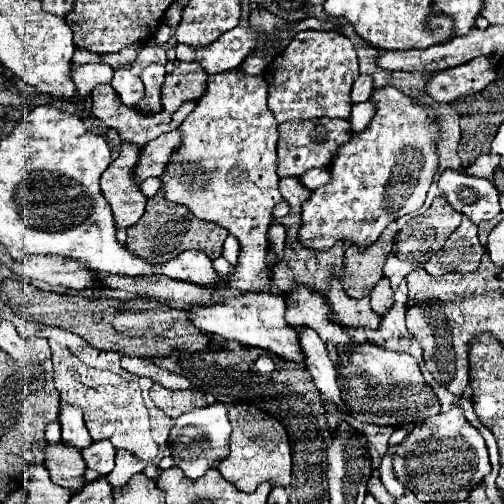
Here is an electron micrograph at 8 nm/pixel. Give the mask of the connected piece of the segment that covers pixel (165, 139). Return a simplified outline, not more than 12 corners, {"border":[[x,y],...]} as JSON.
{"border":[[177,129],[143,145],[135,181],[159,177],[181,145]]}

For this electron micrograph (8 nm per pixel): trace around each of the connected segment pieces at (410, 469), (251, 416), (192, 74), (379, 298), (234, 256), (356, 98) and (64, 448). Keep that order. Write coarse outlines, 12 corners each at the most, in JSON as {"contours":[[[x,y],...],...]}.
{"contours":[[[459,405],[391,447],[419,501],[463,501],[491,473]],[[247,403],[231,405],[231,453],[217,465],[253,491],[291,483],[283,423]],[[177,63],[161,87],[163,109],[197,101],[207,85],[199,63]],[[381,277],[371,291],[371,309],[377,315],[393,305],[393,289]],[[233,235],[225,239],[223,257],[231,265],[239,259],[239,241]],[[359,75],[351,89],[351,105],[367,101],[373,79]],[[47,441],[43,465],[73,493],[85,485],[79,449]]]}

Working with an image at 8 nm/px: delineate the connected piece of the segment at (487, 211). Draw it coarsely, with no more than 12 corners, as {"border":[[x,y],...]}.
{"border":[[445,169],[437,185],[473,223],[501,211],[493,181]]}

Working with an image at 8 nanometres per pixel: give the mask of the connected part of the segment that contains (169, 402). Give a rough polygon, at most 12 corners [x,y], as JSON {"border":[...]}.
{"border":[[153,383],[151,399],[169,417],[207,405],[199,389],[163,389]]}

